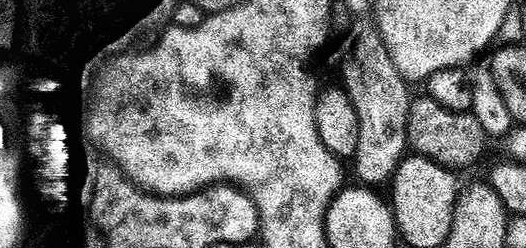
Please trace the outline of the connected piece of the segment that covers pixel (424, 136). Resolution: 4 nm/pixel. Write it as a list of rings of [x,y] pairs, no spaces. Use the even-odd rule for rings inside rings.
[[[432,98],[414,99],[409,107],[408,147],[454,170],[469,168],[485,152],[485,128],[472,111],[452,112]]]

